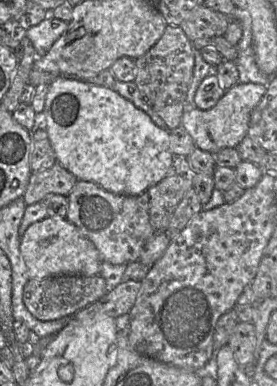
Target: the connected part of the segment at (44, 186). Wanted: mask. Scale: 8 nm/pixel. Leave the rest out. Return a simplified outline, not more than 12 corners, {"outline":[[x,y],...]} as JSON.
{"outline":[[58,162],[32,172],[26,205],[69,195],[77,178]]}

